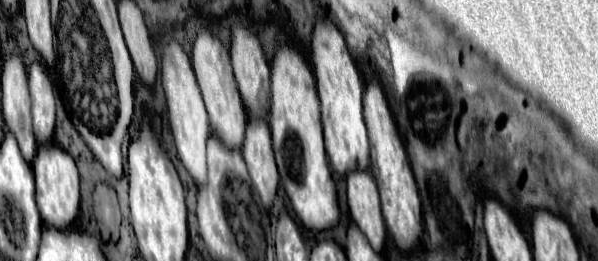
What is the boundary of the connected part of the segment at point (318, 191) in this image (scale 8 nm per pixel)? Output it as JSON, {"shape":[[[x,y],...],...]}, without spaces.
{"shape":[[[283,44],[271,62],[271,110],[269,126],[281,184],[291,200],[297,218],[309,230],[327,230],[339,222],[337,190],[323,142],[319,98],[315,78],[305,58],[291,46]]]}

